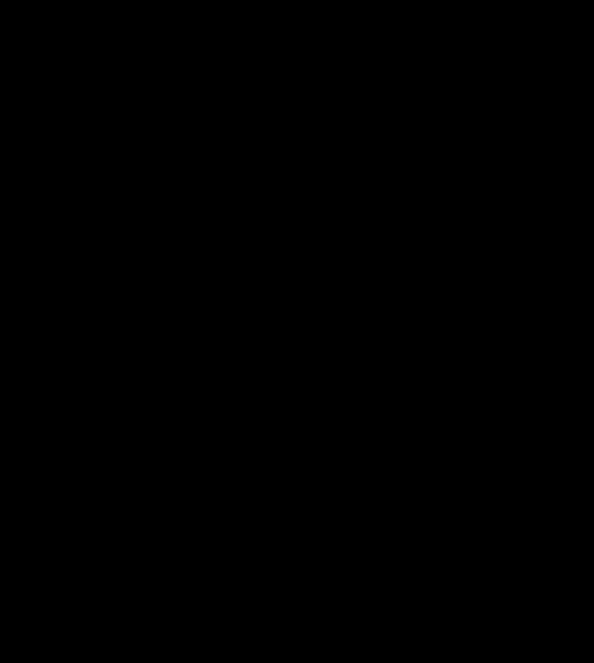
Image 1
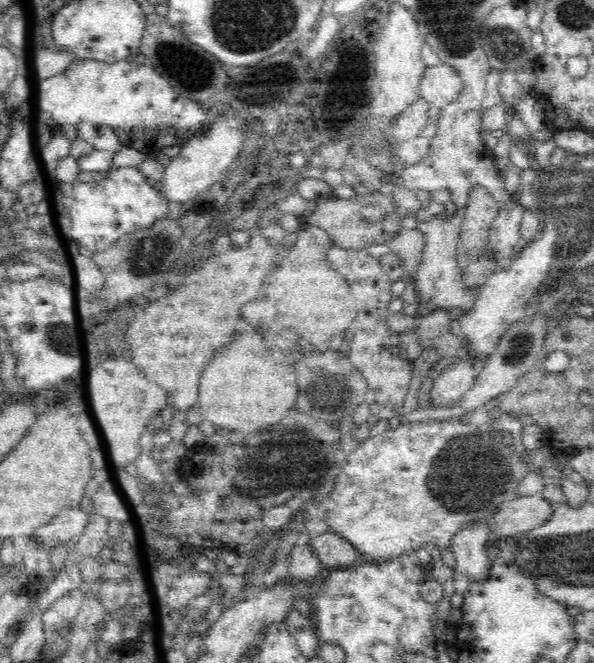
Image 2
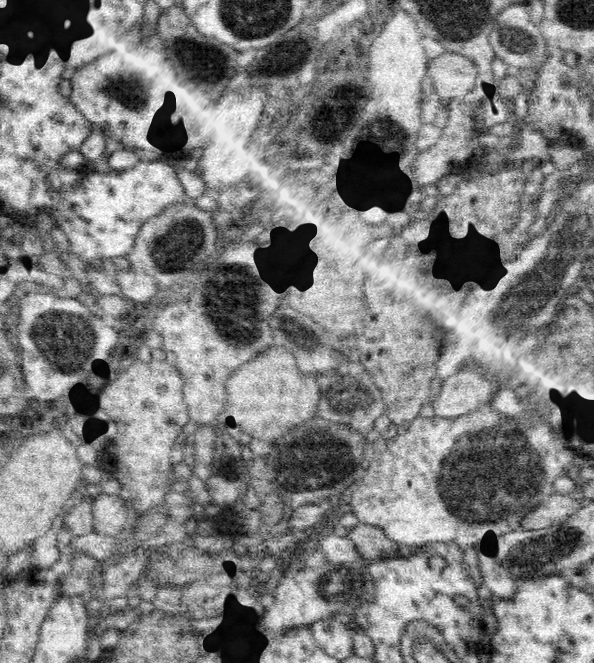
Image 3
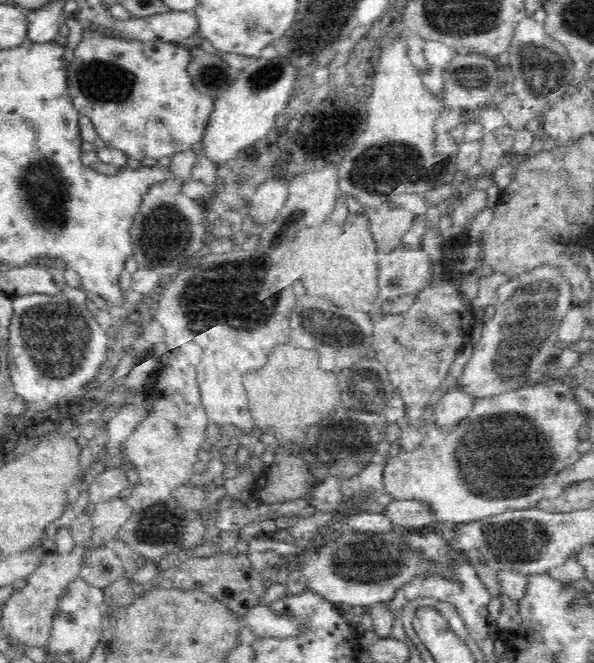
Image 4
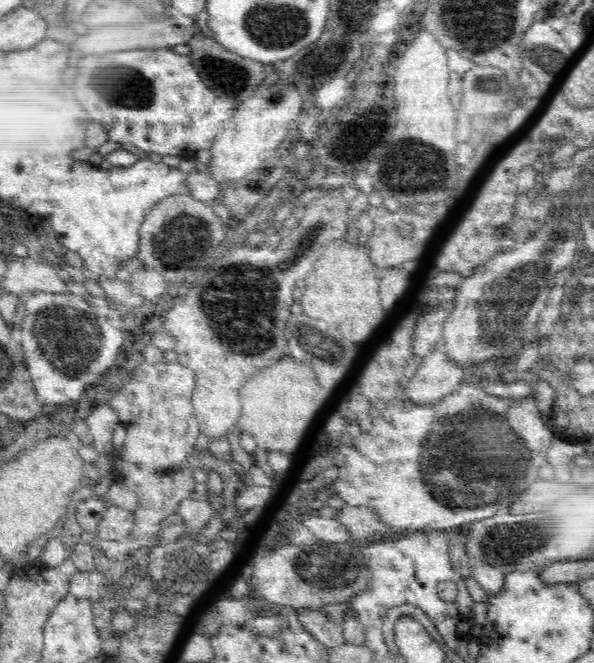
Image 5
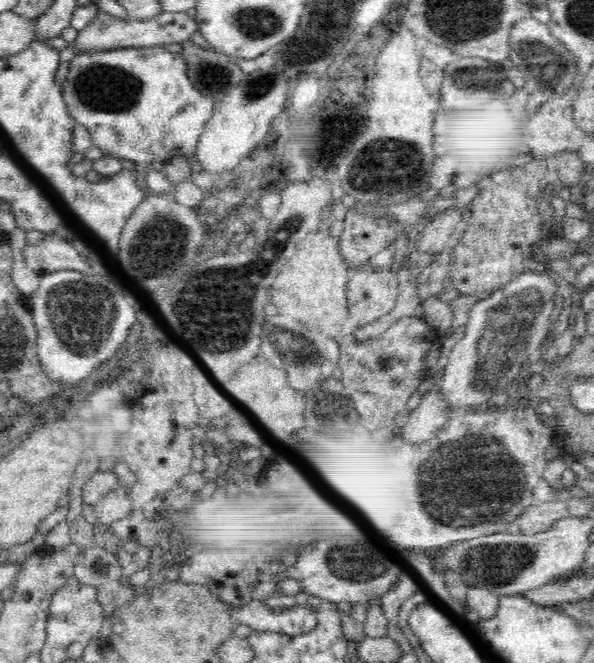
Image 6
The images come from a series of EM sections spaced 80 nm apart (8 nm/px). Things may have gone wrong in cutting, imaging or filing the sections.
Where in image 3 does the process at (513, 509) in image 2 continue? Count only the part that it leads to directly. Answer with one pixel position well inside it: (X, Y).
(557, 507)

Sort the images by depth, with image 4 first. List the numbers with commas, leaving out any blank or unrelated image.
4, 6, 5, 3, 2

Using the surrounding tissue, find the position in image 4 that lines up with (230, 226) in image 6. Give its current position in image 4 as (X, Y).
(232, 221)

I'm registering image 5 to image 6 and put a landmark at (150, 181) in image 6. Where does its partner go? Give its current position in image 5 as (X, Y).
(171, 173)

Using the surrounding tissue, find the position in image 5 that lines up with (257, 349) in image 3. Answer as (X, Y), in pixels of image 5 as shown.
(267, 356)

